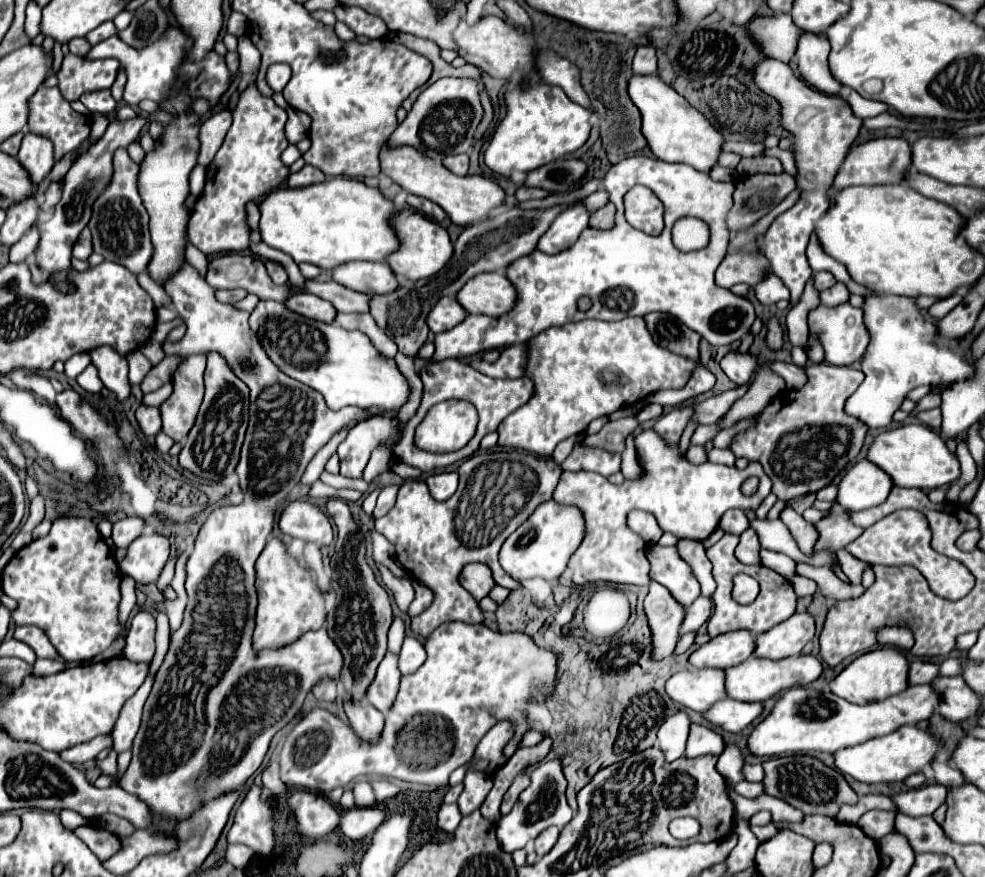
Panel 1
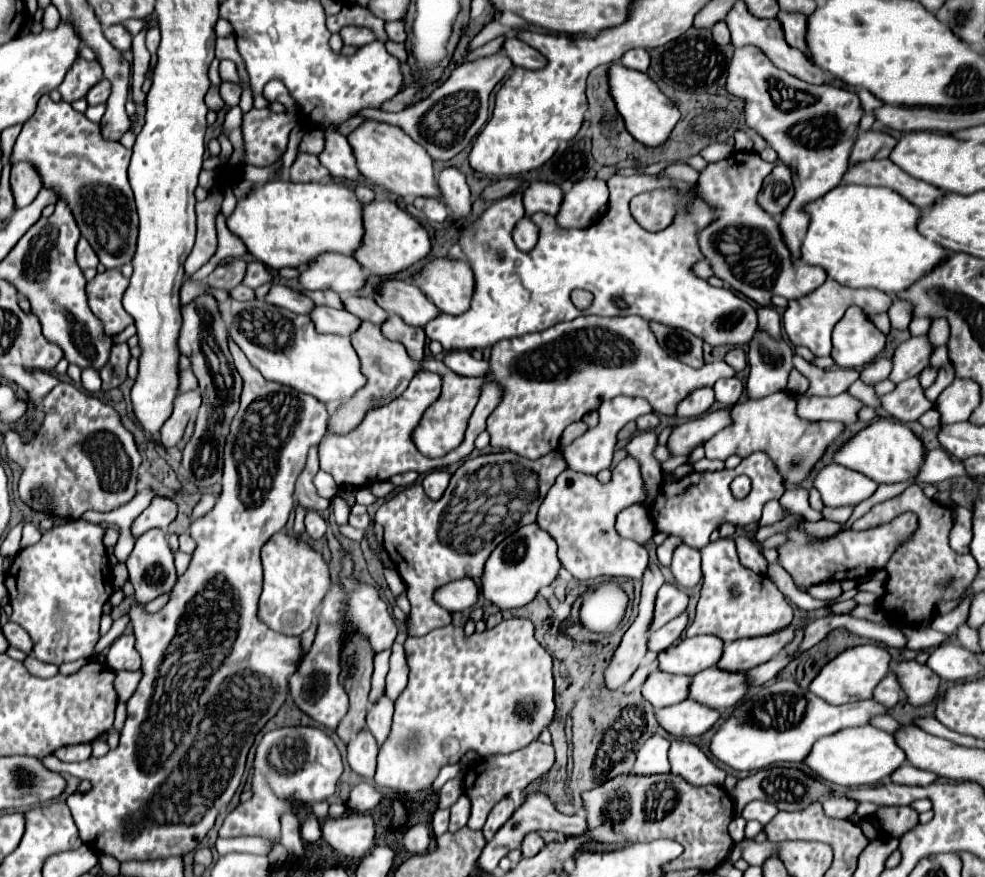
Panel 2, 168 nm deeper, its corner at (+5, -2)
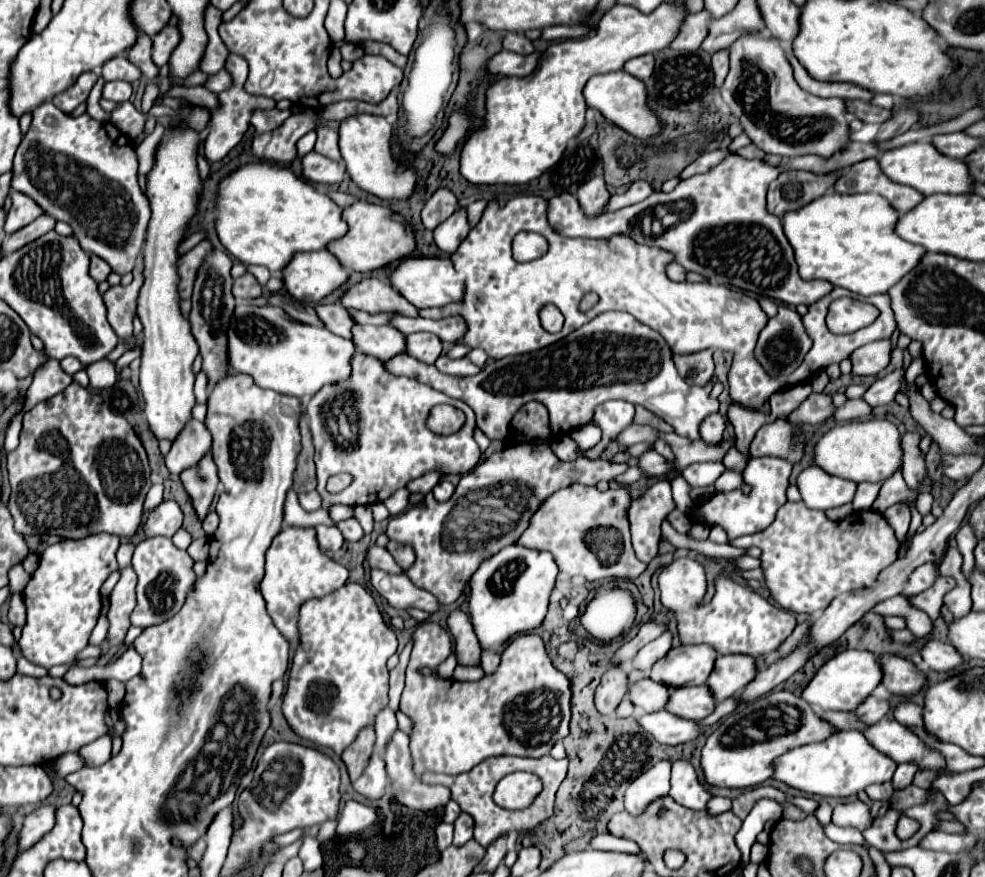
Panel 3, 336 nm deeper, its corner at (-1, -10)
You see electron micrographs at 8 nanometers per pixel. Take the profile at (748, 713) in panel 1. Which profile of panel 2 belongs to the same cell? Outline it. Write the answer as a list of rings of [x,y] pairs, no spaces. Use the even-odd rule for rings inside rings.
[[[685,699],[681,703],[655,709],[655,717],[657,723],[675,737],[697,737],[715,725],[719,711]]]

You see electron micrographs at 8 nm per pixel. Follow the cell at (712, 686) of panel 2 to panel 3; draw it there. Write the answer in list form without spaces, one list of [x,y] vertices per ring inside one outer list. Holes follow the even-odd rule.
[[[707,685],[701,687],[679,687],[673,689],[671,699],[667,703],[667,711],[685,717],[685,719],[705,719],[715,711],[713,693],[709,693]]]

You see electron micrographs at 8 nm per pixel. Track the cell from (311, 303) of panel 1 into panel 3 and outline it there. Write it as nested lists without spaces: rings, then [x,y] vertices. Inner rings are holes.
[[[357,325],[353,327],[351,341],[361,353],[377,357],[383,363],[405,351],[405,337],[391,325]]]

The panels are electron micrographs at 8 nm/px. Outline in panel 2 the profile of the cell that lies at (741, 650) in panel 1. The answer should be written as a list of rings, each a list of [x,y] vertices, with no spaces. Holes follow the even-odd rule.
[[[697,635],[691,639],[681,639],[675,647],[669,647],[657,655],[659,669],[665,673],[695,675],[703,669],[713,667],[723,653],[723,643],[711,635]]]

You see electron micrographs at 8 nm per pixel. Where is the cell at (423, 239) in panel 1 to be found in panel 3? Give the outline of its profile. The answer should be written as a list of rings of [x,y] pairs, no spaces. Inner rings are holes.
[[[355,201],[351,207],[343,209],[343,217],[349,223],[349,231],[339,241],[333,241],[329,245],[329,251],[349,269],[359,273],[371,273],[377,269],[383,269],[391,265],[393,261],[401,261],[405,257],[411,257],[417,241],[413,235],[413,229],[409,223],[405,223],[399,213],[389,211],[381,205],[371,205],[367,201]]]

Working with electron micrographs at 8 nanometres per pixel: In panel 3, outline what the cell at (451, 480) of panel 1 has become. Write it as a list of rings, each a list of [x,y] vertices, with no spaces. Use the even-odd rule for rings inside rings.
[[[441,479],[441,481],[433,487],[433,495],[435,495],[437,501],[447,501],[447,499],[453,495],[453,491],[455,491],[455,487],[453,487],[447,479]]]

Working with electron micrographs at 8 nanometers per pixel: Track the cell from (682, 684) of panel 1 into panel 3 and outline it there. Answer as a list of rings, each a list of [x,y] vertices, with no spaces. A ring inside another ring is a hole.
[[[643,679],[633,691],[631,691],[631,701],[633,705],[637,705],[643,713],[655,713],[665,709],[665,703],[669,701],[669,695],[673,693],[673,689],[655,683],[651,679]]]

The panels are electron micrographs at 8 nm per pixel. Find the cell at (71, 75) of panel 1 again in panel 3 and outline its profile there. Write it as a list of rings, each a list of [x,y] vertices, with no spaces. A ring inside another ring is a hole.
[[[93,71],[81,75],[73,87],[69,87],[67,91],[55,95],[55,97],[51,99],[51,103],[57,105],[63,113],[71,113],[77,105],[81,105],[81,103],[87,101],[87,97],[89,97],[93,85],[97,83],[97,79],[99,79],[99,77],[97,77],[97,73],[93,73]]]

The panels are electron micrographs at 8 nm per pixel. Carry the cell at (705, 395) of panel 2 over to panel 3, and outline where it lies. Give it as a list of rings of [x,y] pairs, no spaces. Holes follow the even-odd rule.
[[[719,411],[713,413],[713,415],[707,415],[701,421],[701,437],[707,443],[719,443],[721,435],[723,435],[723,429],[725,429],[725,417]]]

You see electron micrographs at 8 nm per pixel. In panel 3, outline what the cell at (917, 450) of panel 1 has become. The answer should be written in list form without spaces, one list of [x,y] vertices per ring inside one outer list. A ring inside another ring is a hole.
[[[885,419],[853,421],[833,427],[821,437],[815,447],[815,463],[835,477],[845,477],[855,483],[883,483],[901,469],[903,447],[897,425]]]

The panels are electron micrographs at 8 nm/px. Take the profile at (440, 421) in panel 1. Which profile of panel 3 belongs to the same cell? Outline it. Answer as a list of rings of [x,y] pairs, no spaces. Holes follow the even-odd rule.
[[[621,311],[601,313],[569,337],[543,347],[541,351],[487,361],[473,377],[445,375],[437,371],[435,365],[421,363],[407,353],[395,355],[385,361],[383,367],[385,371],[391,371],[391,375],[417,379],[449,397],[465,401],[477,415],[477,427],[491,441],[509,445],[521,445],[511,429],[511,419],[533,399],[549,409],[549,441],[561,439],[587,425],[593,419],[595,407],[611,399],[643,405],[657,417],[665,419],[677,435],[689,439],[699,437],[699,423],[705,415],[719,411],[719,399],[711,397],[713,381],[709,381],[709,387],[693,387],[685,383],[675,369],[673,353],[665,339],[657,331],[639,323],[633,315]]]

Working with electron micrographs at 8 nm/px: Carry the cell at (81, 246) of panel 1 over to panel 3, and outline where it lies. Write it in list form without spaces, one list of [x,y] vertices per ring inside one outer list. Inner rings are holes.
[[[91,255],[91,267],[89,267],[89,275],[99,283],[99,281],[105,281],[107,275],[111,273],[111,267],[97,255]]]

